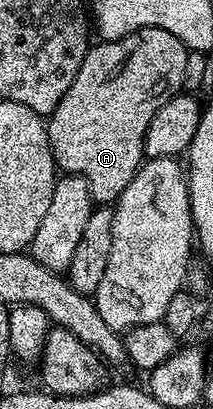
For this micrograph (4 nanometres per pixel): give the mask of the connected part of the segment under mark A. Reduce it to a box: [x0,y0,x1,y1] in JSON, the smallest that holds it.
[47,28,190,206]

